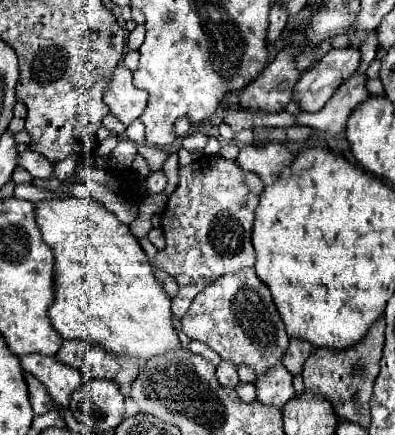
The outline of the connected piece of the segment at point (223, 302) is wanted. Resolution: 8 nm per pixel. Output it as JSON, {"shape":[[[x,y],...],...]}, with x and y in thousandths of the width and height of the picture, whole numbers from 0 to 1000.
{"shape":[[[615,616],[534,648],[504,680],[494,680],[484,708],[458,731],[458,749],[484,782],[524,791],[565,828],[580,828],[595,841],[641,841],[651,864],[671,860],[686,837],[716,823],[732,782],[681,662],[651,639],[646,616]]]}

